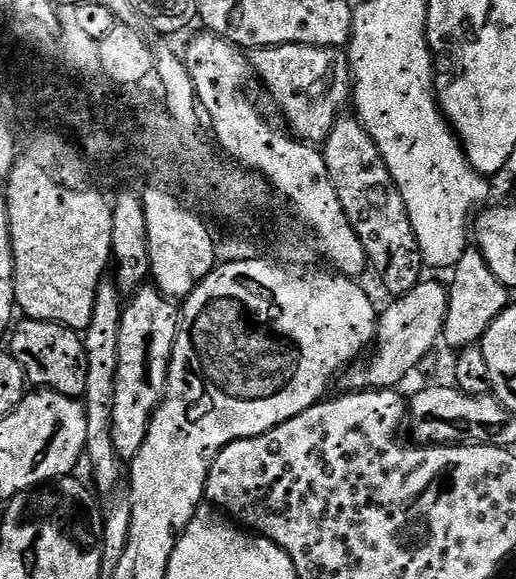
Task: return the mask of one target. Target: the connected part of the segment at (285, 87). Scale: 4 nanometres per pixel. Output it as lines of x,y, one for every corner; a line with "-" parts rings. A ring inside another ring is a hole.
282,44
281,46
262,46
253,49
250,54
256,77
268,89
270,97
276,101
278,109
288,121
287,129
295,137
313,144
323,144
330,136
336,119
341,117
344,105
349,105
350,91
353,89
352,68
348,64
348,55
335,46
303,46
302,44

